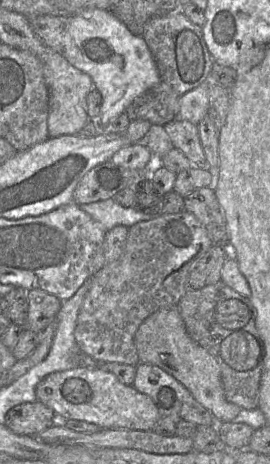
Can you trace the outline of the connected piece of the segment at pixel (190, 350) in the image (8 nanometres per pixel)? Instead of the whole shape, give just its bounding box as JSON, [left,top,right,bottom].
[135,306,242,423]

